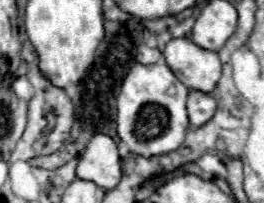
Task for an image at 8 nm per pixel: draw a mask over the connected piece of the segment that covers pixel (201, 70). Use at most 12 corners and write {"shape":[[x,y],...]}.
{"shape":[[189,38],[163,50],[171,72],[189,88],[213,92],[221,78],[217,52]]}

